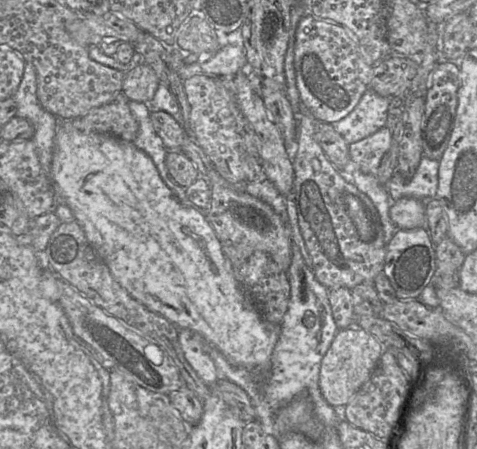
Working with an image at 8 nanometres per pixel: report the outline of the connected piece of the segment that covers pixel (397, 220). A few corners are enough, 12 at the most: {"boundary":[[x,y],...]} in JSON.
{"boundary":[[393,201],[389,215],[398,229],[426,227],[425,204]]}

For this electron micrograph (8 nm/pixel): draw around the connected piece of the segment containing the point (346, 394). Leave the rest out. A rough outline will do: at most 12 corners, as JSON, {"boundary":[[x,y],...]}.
{"boundary":[[357,326],[339,329],[320,366],[327,403],[343,409],[385,347]]}

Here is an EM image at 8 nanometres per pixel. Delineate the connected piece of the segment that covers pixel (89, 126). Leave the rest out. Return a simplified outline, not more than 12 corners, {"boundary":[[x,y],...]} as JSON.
{"boundary":[[120,92],[113,101],[71,120],[86,133],[133,142],[139,124]]}

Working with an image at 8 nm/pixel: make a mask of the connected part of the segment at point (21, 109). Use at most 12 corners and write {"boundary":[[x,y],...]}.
{"boundary":[[25,62],[12,96],[16,115],[34,126],[31,138],[50,177],[59,118],[37,98],[36,70]]}

